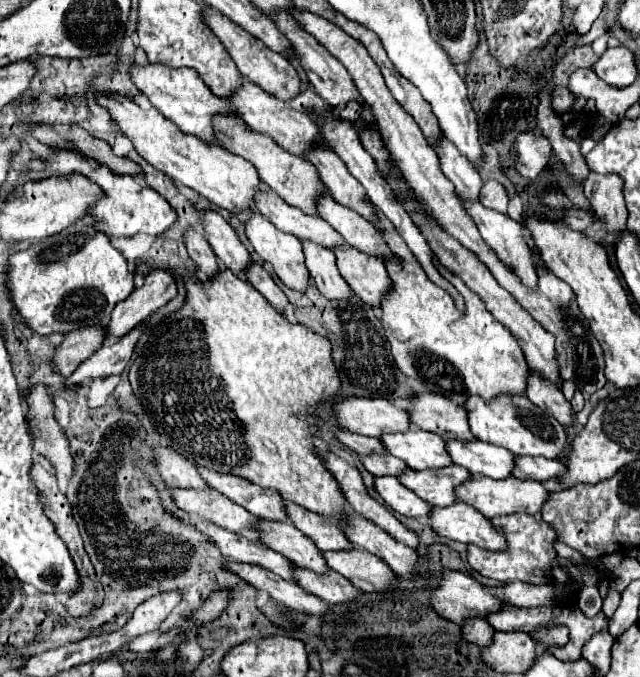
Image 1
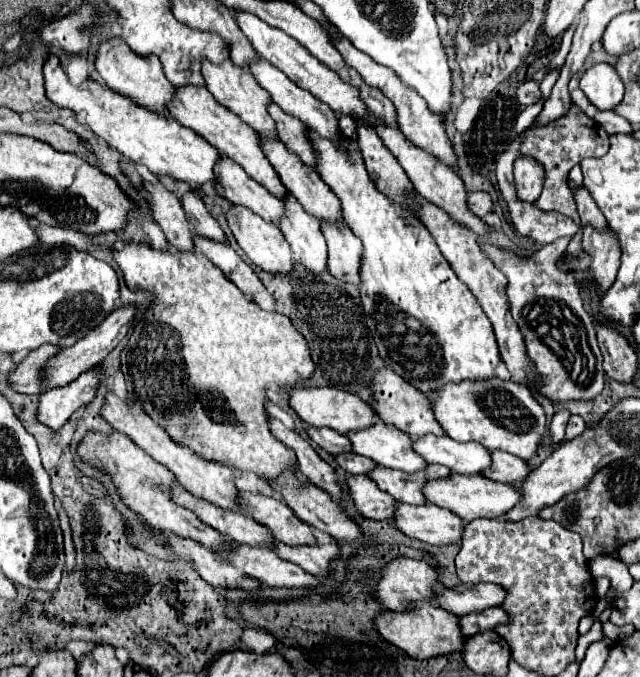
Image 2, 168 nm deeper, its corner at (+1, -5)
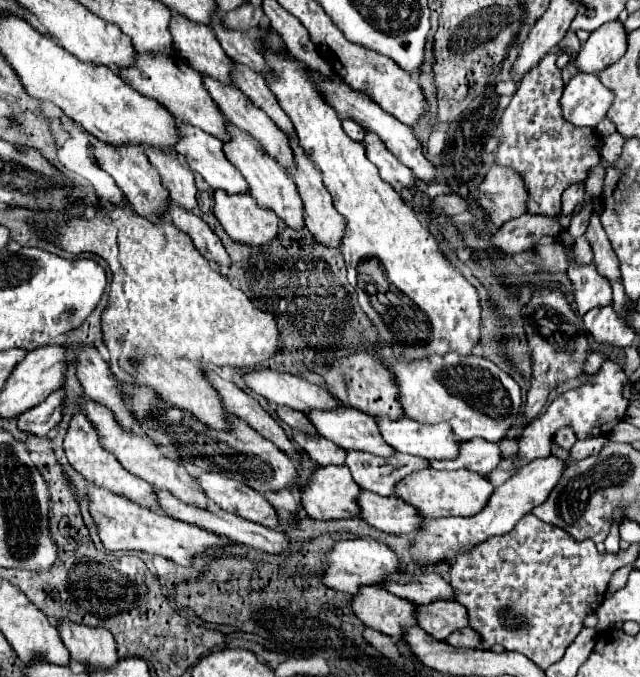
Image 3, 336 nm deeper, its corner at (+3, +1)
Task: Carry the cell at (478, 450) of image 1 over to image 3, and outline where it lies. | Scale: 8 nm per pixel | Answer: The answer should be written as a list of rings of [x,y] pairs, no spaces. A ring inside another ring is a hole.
[[[378,419],[378,429],[388,445],[400,453],[418,455],[424,459],[450,459],[458,455],[460,443],[446,423],[426,425],[412,419]]]

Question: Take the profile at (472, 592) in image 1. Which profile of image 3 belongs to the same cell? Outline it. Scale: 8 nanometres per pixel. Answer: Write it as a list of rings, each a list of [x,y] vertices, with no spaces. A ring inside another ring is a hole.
[[[348,539],[338,541],[328,553],[322,569],[322,585],[354,595],[362,585],[378,585],[394,573],[398,573],[398,559],[396,553],[384,543],[374,539]]]

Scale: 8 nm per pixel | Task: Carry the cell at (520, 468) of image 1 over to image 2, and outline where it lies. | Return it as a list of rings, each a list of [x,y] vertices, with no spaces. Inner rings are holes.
[[[494,451],[492,453],[492,467],[484,471],[488,479],[500,481],[500,483],[510,483],[510,485],[520,485],[526,481],[526,475],[530,475],[530,465],[524,459],[518,459],[516,455]]]

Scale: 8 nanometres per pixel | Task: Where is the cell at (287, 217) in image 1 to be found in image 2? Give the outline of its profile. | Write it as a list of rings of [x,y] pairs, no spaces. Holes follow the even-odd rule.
[[[222,155],[220,163],[216,165],[216,173],[228,201],[254,211],[256,215],[260,215],[270,223],[278,223],[278,219],[282,219],[284,211],[282,201],[276,199],[268,189],[264,189],[252,177],[248,177],[238,163]]]

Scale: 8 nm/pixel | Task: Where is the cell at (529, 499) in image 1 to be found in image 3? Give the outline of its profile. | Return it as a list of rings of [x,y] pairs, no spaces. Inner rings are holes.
[[[422,469],[416,471],[400,485],[396,485],[396,497],[404,503],[412,505],[420,517],[424,519],[438,519],[438,517],[472,517],[474,513],[482,511],[492,495],[492,483],[472,471],[436,471],[436,469]]]

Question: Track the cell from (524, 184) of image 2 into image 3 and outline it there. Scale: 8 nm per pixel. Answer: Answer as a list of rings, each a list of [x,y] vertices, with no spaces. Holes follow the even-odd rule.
[[[498,165],[490,167],[484,181],[478,185],[476,195],[480,209],[496,227],[502,227],[514,217],[520,217],[524,213],[526,199],[528,193],[520,175]]]

